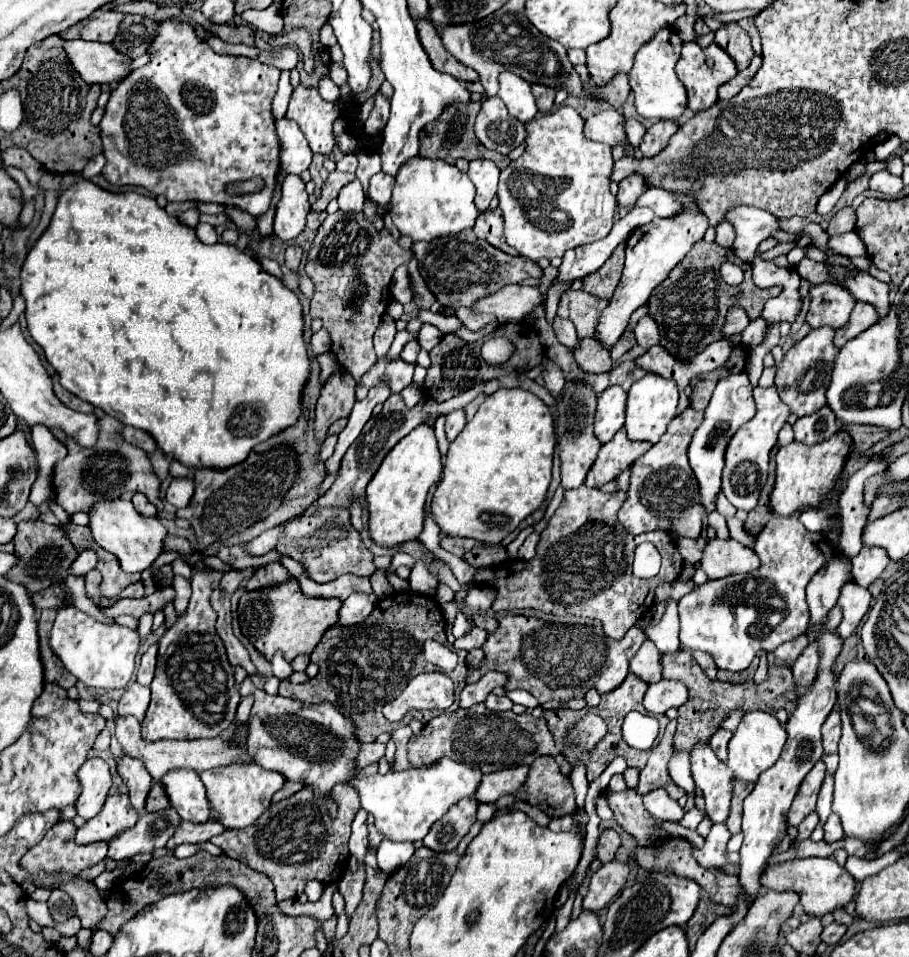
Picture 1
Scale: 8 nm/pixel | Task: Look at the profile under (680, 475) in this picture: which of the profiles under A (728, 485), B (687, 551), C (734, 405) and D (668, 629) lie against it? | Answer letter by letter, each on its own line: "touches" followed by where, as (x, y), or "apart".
A: apart
B: touches (688, 537)
C: touches (693, 472)
D: apart

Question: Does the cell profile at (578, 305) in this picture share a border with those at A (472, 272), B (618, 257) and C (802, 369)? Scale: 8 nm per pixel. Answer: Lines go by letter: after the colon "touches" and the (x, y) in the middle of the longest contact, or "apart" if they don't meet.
A: apart
B: touches (594, 295)
C: apart

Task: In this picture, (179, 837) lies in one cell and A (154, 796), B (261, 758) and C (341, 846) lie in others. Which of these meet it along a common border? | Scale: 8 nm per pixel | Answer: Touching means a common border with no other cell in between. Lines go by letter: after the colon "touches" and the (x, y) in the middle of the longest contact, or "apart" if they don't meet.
A: apart
B: apart
C: touches (217, 834)

